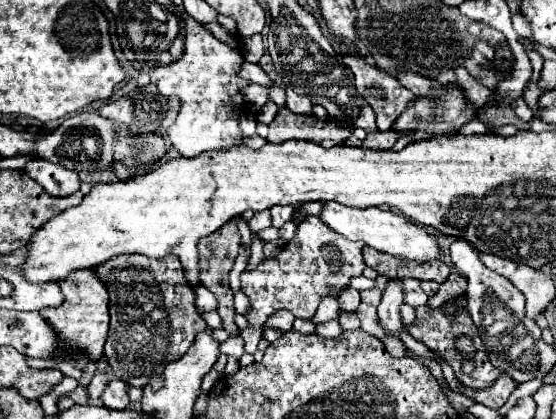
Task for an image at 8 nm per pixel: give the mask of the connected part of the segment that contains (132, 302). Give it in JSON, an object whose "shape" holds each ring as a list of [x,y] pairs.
{"shape":[[[119,255],[99,265],[95,271],[111,295],[111,327],[105,357],[121,381],[143,387],[151,377],[161,375],[167,363],[181,359],[195,343],[197,333],[207,331],[207,323],[195,311],[195,291],[187,283],[175,255],[163,259]]]}

